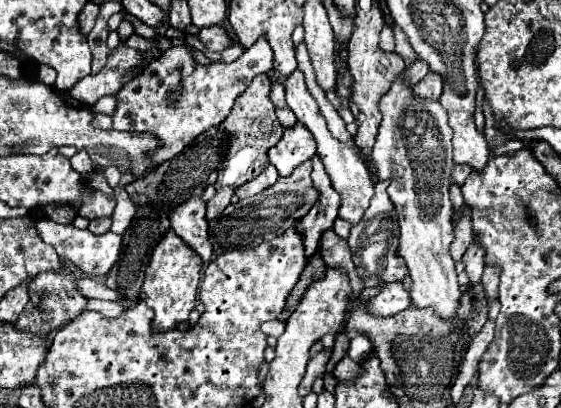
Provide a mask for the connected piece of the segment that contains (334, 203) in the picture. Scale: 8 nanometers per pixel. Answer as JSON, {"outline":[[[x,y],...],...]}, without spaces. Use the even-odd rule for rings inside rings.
{"outline":[[[314,156],[310,162],[312,162],[312,182],[314,182],[314,188],[318,190],[318,200],[314,202],[312,210],[298,222],[298,232],[304,234],[304,246],[306,246],[308,258],[318,248],[320,236],[328,228],[332,228],[338,216],[338,208],[340,208],[340,196],[330,186],[330,176],[326,174],[322,160]]]}

